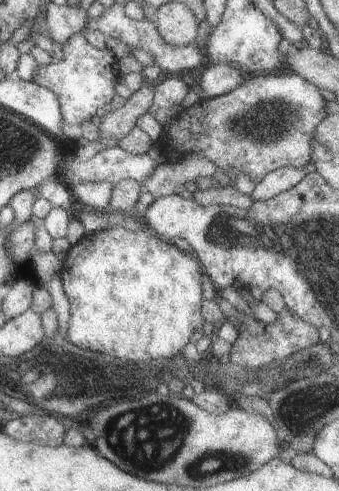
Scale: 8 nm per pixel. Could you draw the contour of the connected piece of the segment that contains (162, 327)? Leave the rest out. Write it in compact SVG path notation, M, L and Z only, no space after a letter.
M117 226L109 228L109 230L87 233L80 243L69 248L58 274L62 280L62 285L70 304L70 319L66 337L69 342L72 342L79 348L109 354L109 356L119 358L121 363L139 364L141 362L147 364L151 359L161 357L171 358L178 352L182 352L187 344L191 342L192 334L205 324L203 314L201 313L201 302L203 302L203 296L201 295L201 273L203 273L202 266L193 253L188 252L188 254L185 254L175 244L159 238L147 227L141 230L133 230Z

